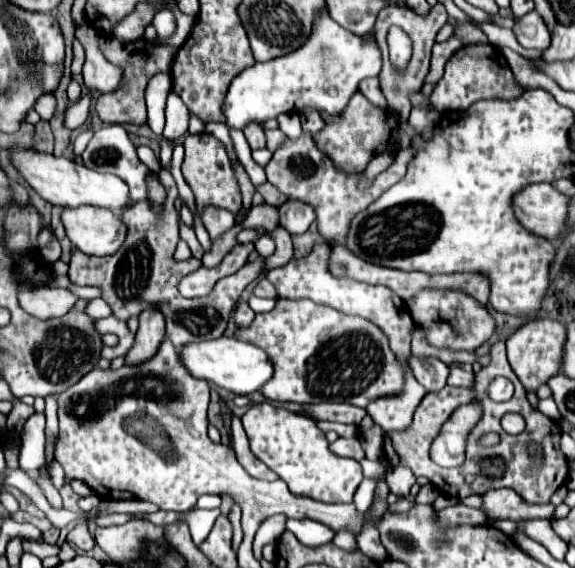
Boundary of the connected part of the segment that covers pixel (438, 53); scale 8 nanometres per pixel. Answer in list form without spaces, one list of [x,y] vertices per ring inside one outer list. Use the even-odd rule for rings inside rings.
[[[452,35],[448,41],[444,43],[436,43],[432,49],[429,73],[426,78],[439,78],[440,71],[444,71],[446,61],[462,47],[462,43],[456,39],[456,35]]]

